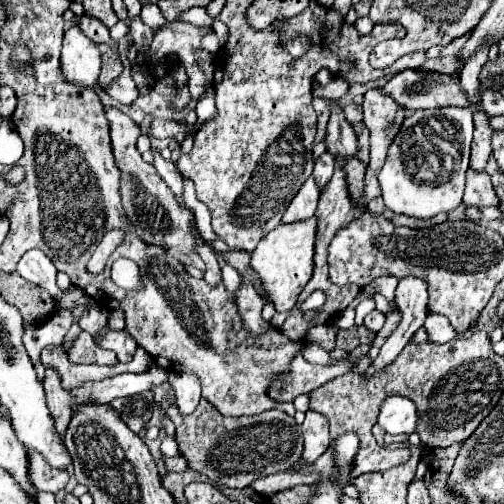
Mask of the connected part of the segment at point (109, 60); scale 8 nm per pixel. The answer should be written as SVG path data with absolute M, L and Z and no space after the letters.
M102 57L102 73L100 73L100 87L106 87L122 73L122 63L118 57Z

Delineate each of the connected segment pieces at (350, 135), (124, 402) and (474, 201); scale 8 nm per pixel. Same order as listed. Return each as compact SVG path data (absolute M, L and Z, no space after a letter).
M328 101L332 107L332 117L328 123L328 135L326 135L326 149L336 159L352 159L358 155L358 139L352 129L352 125L346 121L342 107L338 107L336 101Z
M134 395L134 397L126 397L126 399L114 399L110 403L110 407L120 415L120 419L134 431L140 433L146 429L152 411L154 411L154 403L150 399L146 399L146 395Z
M472 167L466 171L466 191L464 205L482 207L482 205L498 205L498 197L490 183L490 175L478 173Z

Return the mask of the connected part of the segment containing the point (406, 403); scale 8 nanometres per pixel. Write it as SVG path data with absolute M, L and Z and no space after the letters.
M400 395L388 397L378 415L378 423L390 435L400 435L400 433L412 435L416 431L416 421L418 421L418 415L416 415L414 403Z

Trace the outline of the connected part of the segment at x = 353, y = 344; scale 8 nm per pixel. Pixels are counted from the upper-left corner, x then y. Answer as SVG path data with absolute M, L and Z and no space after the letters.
M352 327L348 331L338 331L338 339L336 339L336 347L344 349L344 351L352 351L360 345L368 345L372 343L374 335L370 331L366 331L366 327Z

